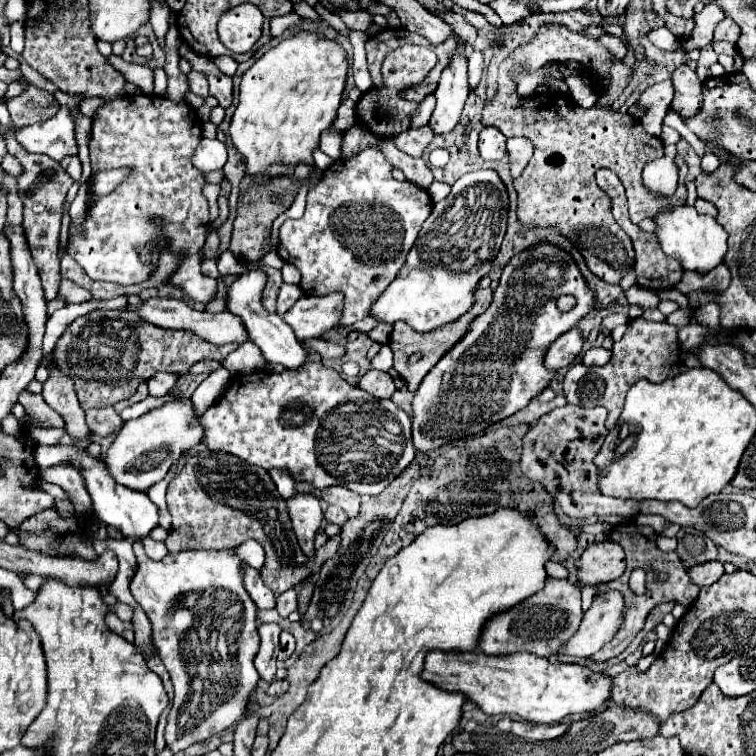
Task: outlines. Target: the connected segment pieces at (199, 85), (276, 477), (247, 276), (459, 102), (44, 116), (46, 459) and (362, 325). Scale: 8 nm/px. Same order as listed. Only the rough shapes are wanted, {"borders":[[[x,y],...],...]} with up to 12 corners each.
{"borders":[[[190,71],[188,81],[194,95],[208,97],[206,73]],[[270,469],[270,477],[284,499],[290,499],[294,479],[284,469]],[[242,273],[228,289],[268,363],[296,371],[308,351],[290,325],[260,303],[268,275]],[[466,43],[442,71],[430,127],[450,133],[470,93]],[[36,87],[8,99],[14,127],[48,121],[54,95]],[[36,447],[38,469],[80,467],[94,513],[124,539],[142,541],[160,511],[118,485],[78,447]],[[374,315],[364,317],[352,327],[346,327],[346,331],[372,331],[382,321]]]}

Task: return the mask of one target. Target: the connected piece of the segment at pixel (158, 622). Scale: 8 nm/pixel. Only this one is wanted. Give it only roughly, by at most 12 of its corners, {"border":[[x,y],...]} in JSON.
{"border":[[232,549],[154,561],[130,591],[174,685],[172,753],[246,717],[258,609]]}

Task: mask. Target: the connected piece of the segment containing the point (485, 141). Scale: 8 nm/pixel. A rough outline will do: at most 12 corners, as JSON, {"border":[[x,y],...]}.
{"border":[[484,127],[478,141],[480,157],[498,161],[506,155],[506,137]]}

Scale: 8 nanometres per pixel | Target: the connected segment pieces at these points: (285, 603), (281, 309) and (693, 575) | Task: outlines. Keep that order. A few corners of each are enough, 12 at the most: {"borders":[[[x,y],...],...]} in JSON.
{"borders":[[[296,589],[286,591],[276,603],[280,617],[298,609]],[[282,285],[276,313],[282,315],[302,297],[298,285]],[[708,561],[688,569],[696,585],[712,585],[724,573],[720,561]]]}

